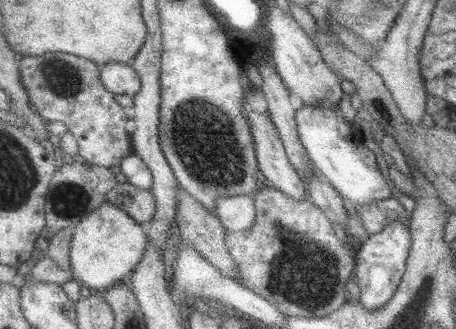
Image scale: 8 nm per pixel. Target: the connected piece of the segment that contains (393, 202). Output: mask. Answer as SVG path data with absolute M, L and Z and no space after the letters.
M397 196L369 203L365 206L355 206L355 212L362 220L362 226L370 234L379 232L389 221L398 220L410 224L411 214L397 201Z

